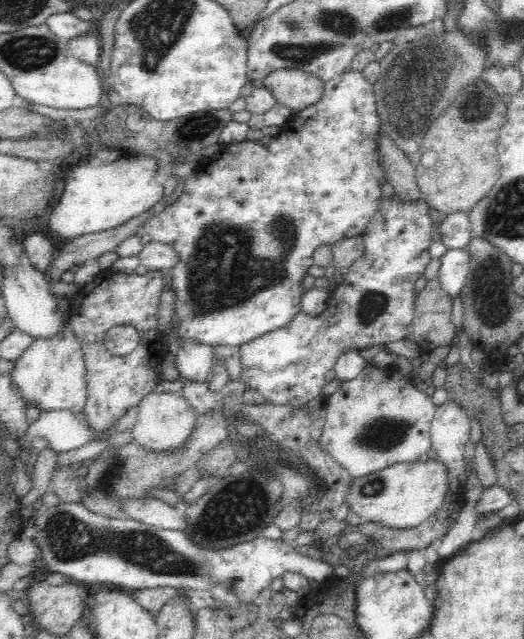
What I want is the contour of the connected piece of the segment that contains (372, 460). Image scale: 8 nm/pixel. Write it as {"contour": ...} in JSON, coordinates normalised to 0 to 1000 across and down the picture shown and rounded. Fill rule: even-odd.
{"contour":[[[700,570],[677,593],[653,598],[639,615],[618,621],[618,634],[620,664],[605,692],[676,748],[693,746],[756,725],[796,721],[807,712],[815,714],[824,701],[821,668],[832,635],[809,612],[800,612],[779,590],[758,579]]]}

